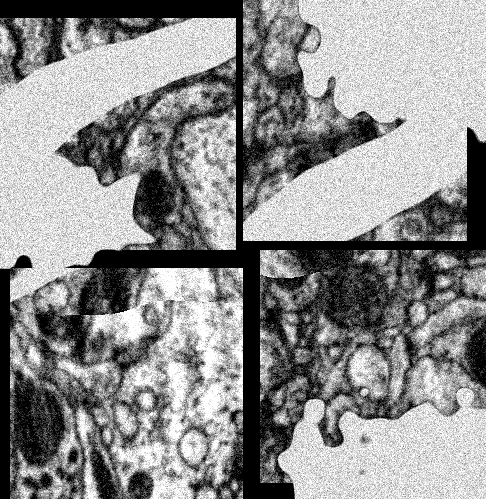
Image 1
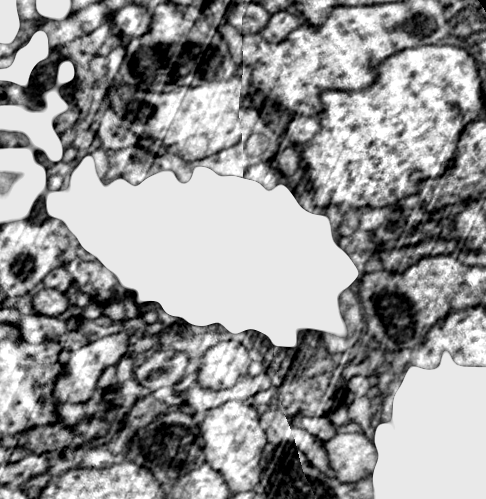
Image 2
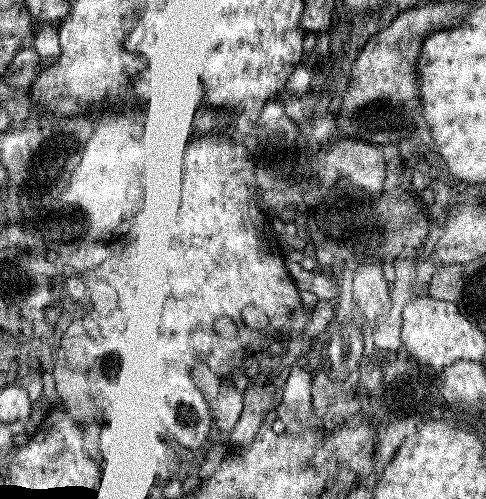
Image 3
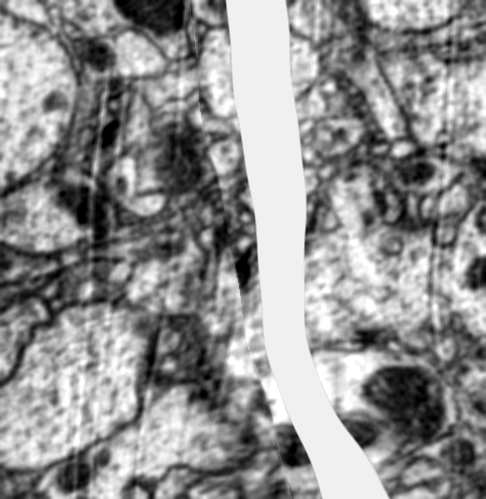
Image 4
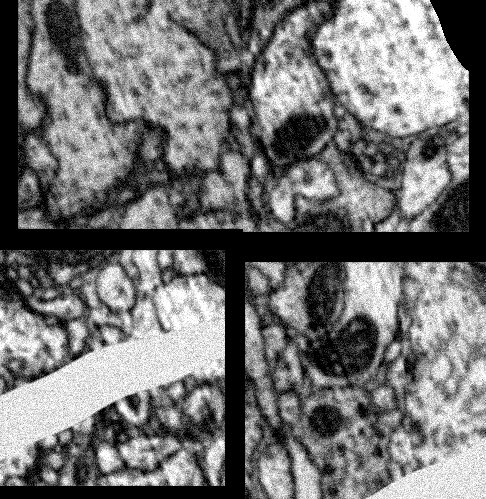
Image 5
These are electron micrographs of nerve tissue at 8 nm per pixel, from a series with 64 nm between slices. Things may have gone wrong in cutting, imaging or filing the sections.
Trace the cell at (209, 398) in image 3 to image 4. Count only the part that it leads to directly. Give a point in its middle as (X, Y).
(444, 235)

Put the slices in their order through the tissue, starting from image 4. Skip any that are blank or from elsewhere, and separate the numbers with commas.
4, 5, 3, 2, 1

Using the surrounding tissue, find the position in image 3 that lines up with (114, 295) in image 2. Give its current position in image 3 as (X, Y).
(256, 354)

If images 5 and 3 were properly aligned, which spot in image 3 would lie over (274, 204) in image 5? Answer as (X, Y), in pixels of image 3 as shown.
(318, 167)

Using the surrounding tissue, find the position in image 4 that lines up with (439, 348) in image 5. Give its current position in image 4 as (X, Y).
(348, 309)

